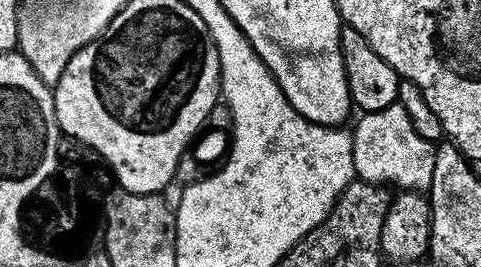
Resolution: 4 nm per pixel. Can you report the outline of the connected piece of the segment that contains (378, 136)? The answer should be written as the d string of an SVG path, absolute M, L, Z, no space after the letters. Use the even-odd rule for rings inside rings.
M396 103L381 111L363 113L360 118L351 133L356 178L368 181L370 185L385 185L399 191L430 190L435 149L432 142L421 139L421 135L413 131L405 107Z

